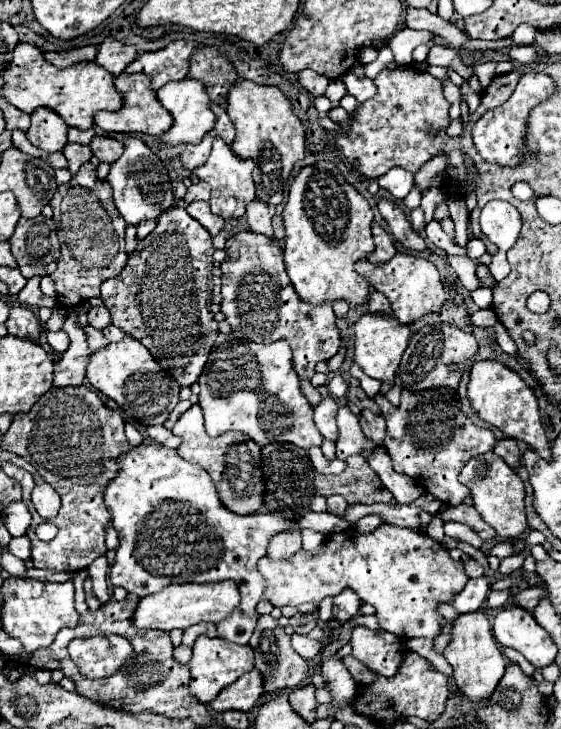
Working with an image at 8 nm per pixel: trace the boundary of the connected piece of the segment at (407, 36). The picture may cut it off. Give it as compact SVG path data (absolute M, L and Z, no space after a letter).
M404 28L404 30L398 30L394 32L394 36L386 42L378 42L376 48L384 48L384 46L390 46L392 52L394 52L394 62L398 66L408 66L412 62L412 50L418 46L418 44L426 44L434 38L436 34L432 32L416 32L416 30L410 30L410 28Z

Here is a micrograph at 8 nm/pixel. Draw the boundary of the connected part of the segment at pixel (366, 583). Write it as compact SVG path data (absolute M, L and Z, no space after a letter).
M380 524L374 532L362 534L354 528L344 532L336 532L326 536L324 544L312 552L300 550L286 560L272 560L264 556L258 562L258 572L266 578L268 588L264 598L272 602L272 606L300 606L304 602L320 602L326 596L336 596L344 588L352 588L362 602L372 604L376 608L376 618L382 630L392 632L400 638L436 638L442 632L438 614L440 604L450 604L454 596L466 586L468 576L460 562L454 562L448 550L434 542L428 534L418 534L408 528L398 528L390 524Z

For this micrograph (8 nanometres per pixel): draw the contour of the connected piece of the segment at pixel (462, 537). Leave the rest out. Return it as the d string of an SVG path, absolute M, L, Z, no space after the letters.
M446 522L444 524L444 530L446 530L446 536L454 538L454 540L460 540L460 542L468 542L472 544L474 548L480 548L484 542L482 538L466 524L460 524L460 522Z

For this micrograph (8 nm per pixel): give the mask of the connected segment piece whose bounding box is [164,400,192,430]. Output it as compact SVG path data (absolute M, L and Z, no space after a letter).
M182 400L182 402L178 402L178 406L170 412L170 416L168 416L168 420L166 420L166 424L164 424L164 426L166 426L168 430L172 430L172 428L174 428L174 424L176 424L176 420L178 420L178 418L180 418L180 416L190 408L190 406L192 406L192 402L190 402L190 400Z

